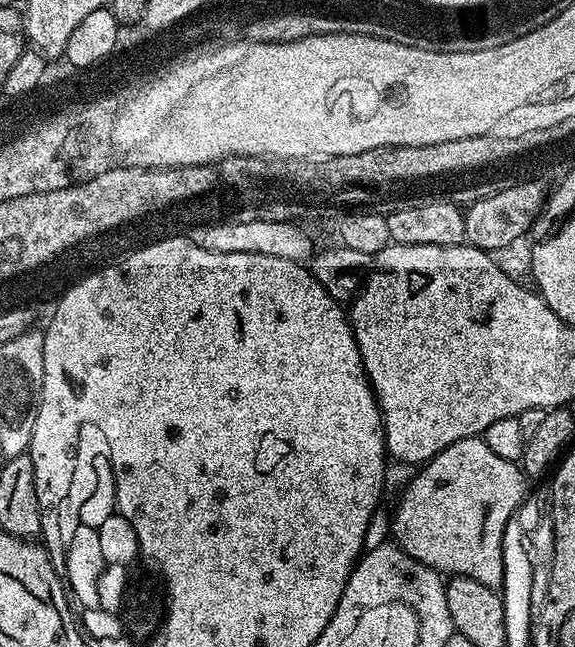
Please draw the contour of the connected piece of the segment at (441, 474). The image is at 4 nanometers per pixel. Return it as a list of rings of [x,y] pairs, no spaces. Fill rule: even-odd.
[[[471,436],[470,438],[462,438],[458,442],[454,442],[450,446],[446,446],[446,450],[442,450],[433,460],[428,461],[419,469],[420,472],[408,485],[404,488],[404,493],[400,496],[400,501],[396,504],[396,509],[390,512],[391,519],[391,539],[397,548],[403,548],[406,555],[414,558],[418,562],[422,562],[426,568],[434,568],[441,574],[447,574],[449,577],[465,576],[466,578],[474,578],[474,582],[482,582],[482,586],[490,586],[497,590],[503,589],[504,586],[504,531],[510,522],[510,518],[516,513],[520,503],[526,498],[524,492],[524,483],[526,477],[522,471],[521,465],[514,461],[506,461],[501,455],[494,454],[490,447],[480,436]]]

